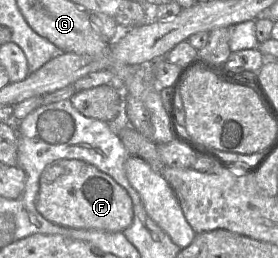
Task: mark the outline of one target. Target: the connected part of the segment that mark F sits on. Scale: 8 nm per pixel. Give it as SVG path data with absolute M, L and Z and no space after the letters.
M76 159L57 160L45 167L36 209L46 220L62 227L108 232L123 232L134 215L132 200L123 187L93 165Z

